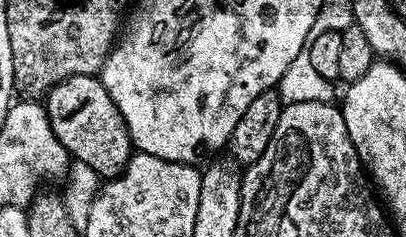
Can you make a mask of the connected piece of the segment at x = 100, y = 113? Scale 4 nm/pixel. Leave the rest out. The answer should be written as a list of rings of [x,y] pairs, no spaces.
[[[96,75],[69,76],[46,91],[46,98],[45,109],[53,132],[74,161],[87,164],[103,180],[123,173],[131,159],[133,143],[121,112]]]

